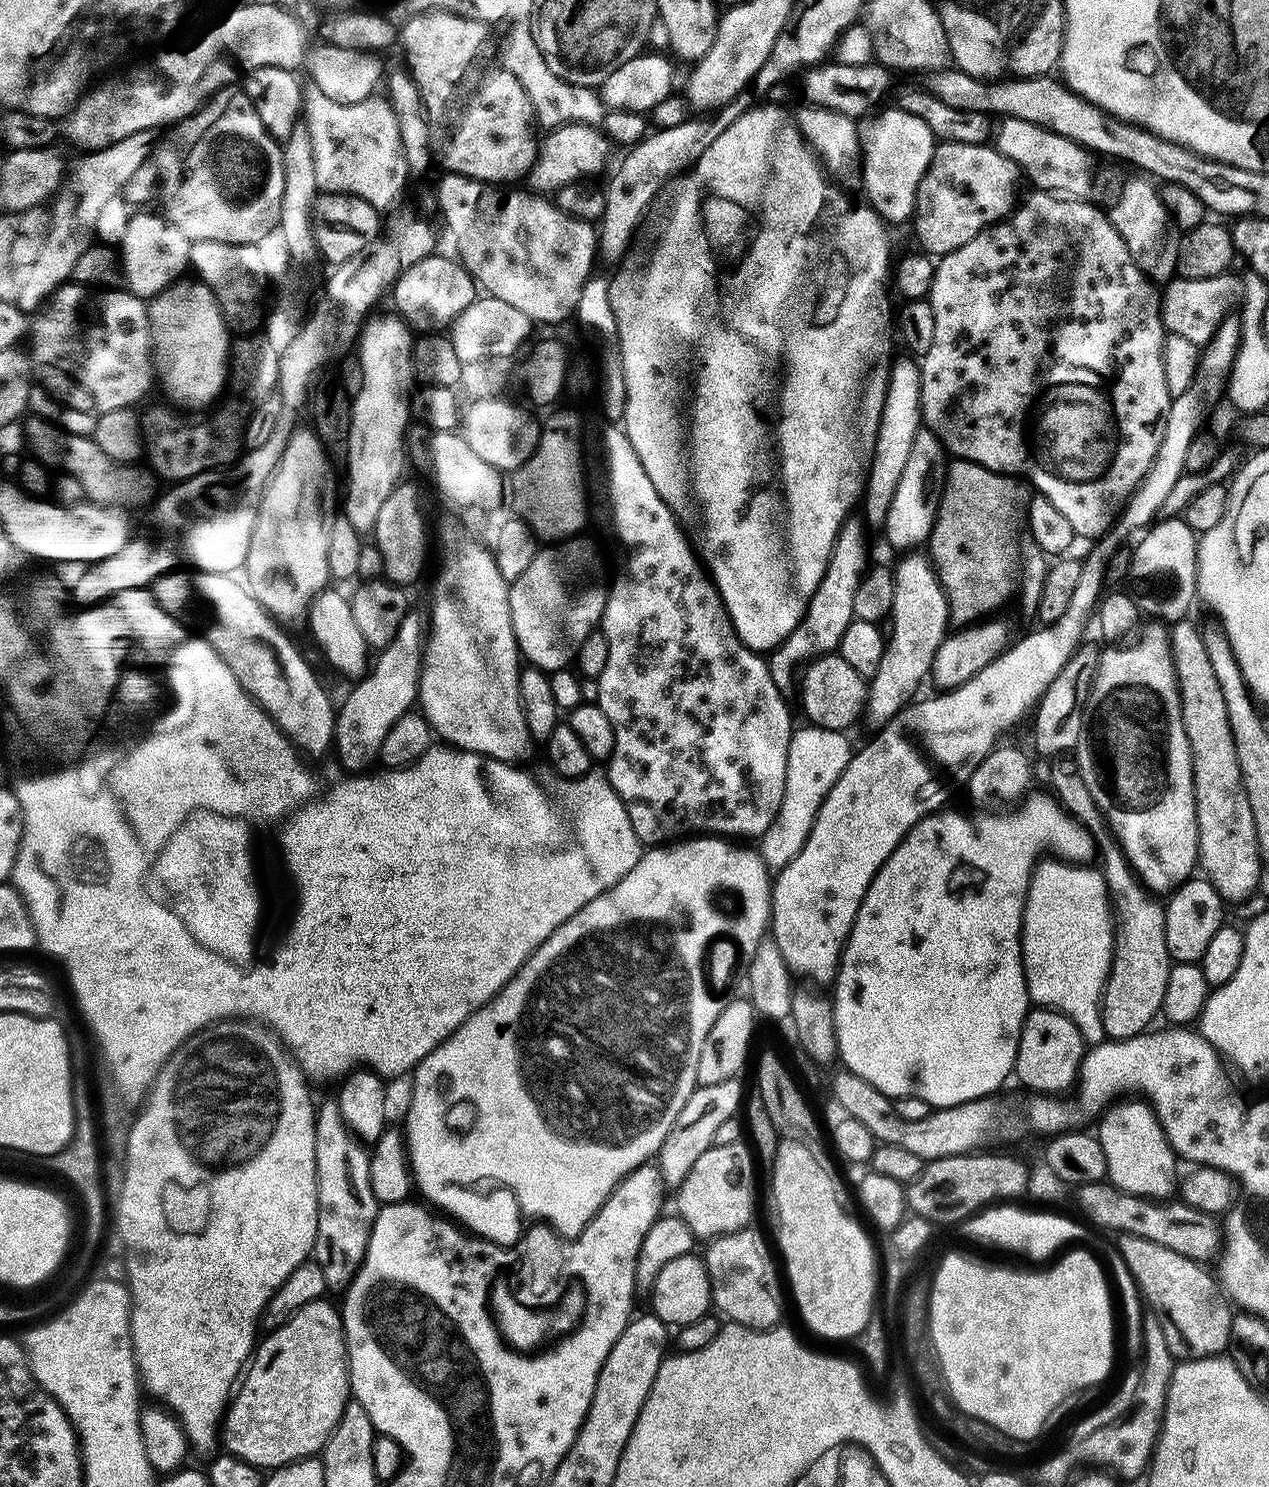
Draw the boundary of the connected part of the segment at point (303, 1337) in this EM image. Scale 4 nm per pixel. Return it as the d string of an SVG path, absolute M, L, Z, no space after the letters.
M327 1299L316 1300L304 1308L299 1308L296 1313L288 1319L281 1328L275 1329L268 1337L259 1341L258 1347L250 1361L250 1367L239 1385L238 1391L230 1401L230 1407L222 1421L222 1437L227 1455L237 1456L242 1462L254 1466L258 1470L275 1470L283 1468L285 1464L297 1464L300 1460L311 1460L319 1457L324 1449L328 1447L330 1438L338 1430L342 1422L344 1412L348 1408L352 1395L352 1373L348 1371L348 1339L344 1336L344 1318L339 1307L328 1304Z

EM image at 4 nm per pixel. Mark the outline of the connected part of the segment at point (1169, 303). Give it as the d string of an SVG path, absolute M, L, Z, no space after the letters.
M1236 274L1201 280L1175 279L1169 282L1168 289L1163 289L1160 298L1160 317L1164 323L1164 331L1168 336L1186 338L1198 349L1203 350L1215 338L1221 326L1235 313L1232 311L1241 307L1246 296L1244 284Z

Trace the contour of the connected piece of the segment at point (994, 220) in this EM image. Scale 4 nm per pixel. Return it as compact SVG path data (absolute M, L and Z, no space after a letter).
M941 143L934 154L934 162L930 162L930 170L926 170L926 178L918 196L914 229L924 247L921 249L933 258L943 258L962 250L966 242L974 242L974 238L988 228L1004 223L1016 211L1021 199L1020 180L1022 182L1020 167L1010 162L1003 151L996 149L995 152L992 146Z

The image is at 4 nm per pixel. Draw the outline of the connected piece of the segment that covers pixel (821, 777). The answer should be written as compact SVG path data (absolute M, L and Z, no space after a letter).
M813 726L793 731L790 754L786 766L786 798L782 798L782 810L774 818L774 826L759 837L760 856L773 873L783 871L800 854L807 840L817 831L823 803L834 786L838 785L843 772L850 766L854 749L845 733L824 730Z

